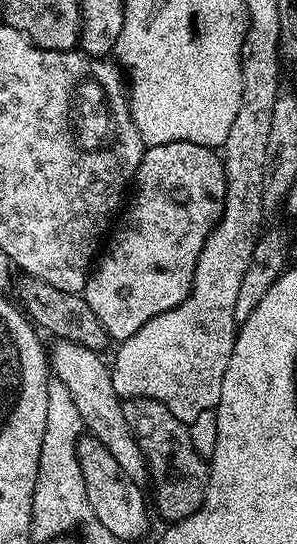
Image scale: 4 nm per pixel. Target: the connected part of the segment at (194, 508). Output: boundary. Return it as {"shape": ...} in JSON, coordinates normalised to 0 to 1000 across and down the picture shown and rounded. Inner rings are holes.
{"shape":[[[448,730],[418,737],[418,768],[438,778],[438,792],[451,792],[451,807],[478,829],[498,853],[498,875],[508,897],[525,897],[525,928],[556,950],[556,960],[589,961],[653,947],[687,930],[700,901],[704,849],[660,827],[646,803],[633,798],[636,783],[596,770],[545,741],[502,730]]]}

